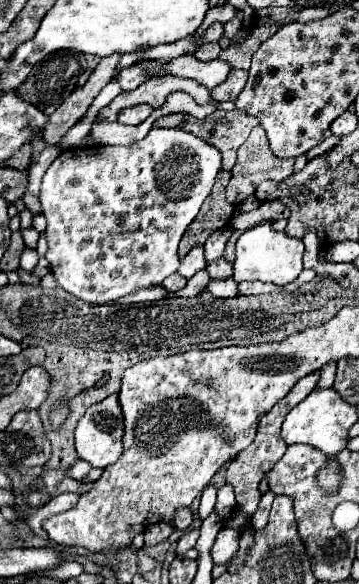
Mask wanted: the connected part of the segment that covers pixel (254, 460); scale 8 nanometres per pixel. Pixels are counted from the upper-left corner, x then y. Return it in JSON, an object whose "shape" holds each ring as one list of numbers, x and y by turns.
{"shape":[[312,372,310,376,304,376,304,378,260,420,256,440,254,440,246,450,242,450,242,452,234,458,234,462,228,466,226,482,234,488,234,492,236,492,236,506,238,506,242,512,246,512,246,514,250,514,250,516,256,512,258,502,260,502,260,496,262,496,260,490,258,490,258,484,260,484,262,476,264,476,268,470,274,468,274,464,278,462,278,458,282,458,284,452,286,452,286,448,288,448,286,442,284,442,282,436,280,436,280,426,282,426,286,414,288,414,298,402,302,402,302,400,318,386,318,380,320,380,320,372]]}

